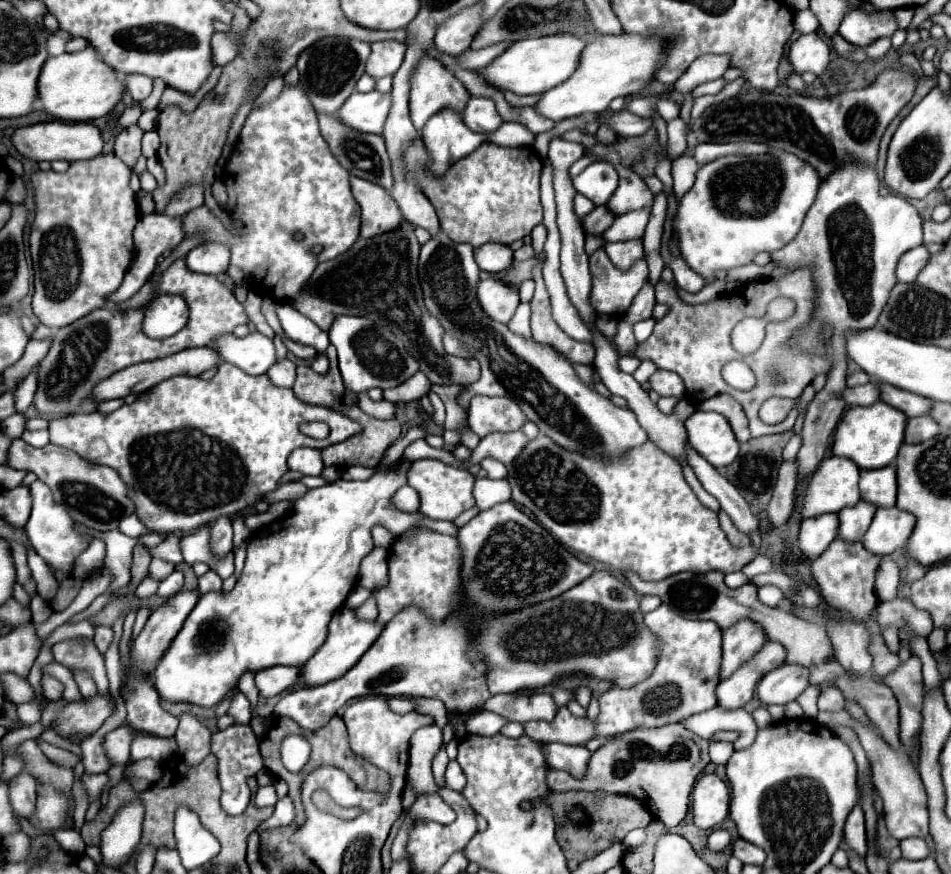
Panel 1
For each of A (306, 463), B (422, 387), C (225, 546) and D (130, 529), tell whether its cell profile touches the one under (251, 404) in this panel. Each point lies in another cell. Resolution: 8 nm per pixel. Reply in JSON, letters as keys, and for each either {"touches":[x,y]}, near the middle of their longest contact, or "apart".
{"A":{"touches":[299,448]},"B":"apart","C":{"touches":[221,516]},"D":{"touches":[144,523]}}

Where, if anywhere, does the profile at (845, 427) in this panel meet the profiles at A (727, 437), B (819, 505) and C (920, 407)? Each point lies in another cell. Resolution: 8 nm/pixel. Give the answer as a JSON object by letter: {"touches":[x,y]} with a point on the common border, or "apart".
{"A":"apart","B":{"touches":[850,460]},"C":{"touches":[894,407]}}

